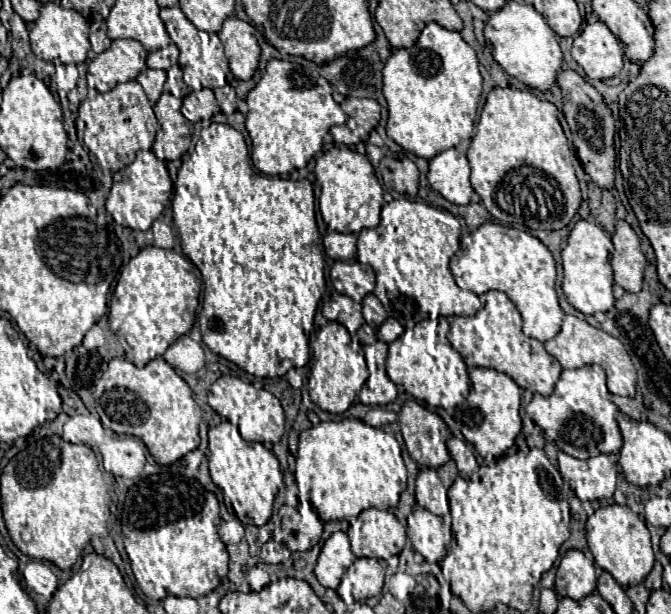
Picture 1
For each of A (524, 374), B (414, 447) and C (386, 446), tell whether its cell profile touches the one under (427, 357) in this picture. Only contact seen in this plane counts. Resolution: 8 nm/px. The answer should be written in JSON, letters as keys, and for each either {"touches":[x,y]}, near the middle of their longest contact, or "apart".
{"A":{"touches":[456,350]},"B":{"touches":[418,401]},"C":"apart"}

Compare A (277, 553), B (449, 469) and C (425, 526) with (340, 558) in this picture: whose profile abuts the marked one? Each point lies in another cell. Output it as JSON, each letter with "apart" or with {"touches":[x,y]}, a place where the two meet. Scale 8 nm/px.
{"A":"apart","B":"apart","C":"apart"}

